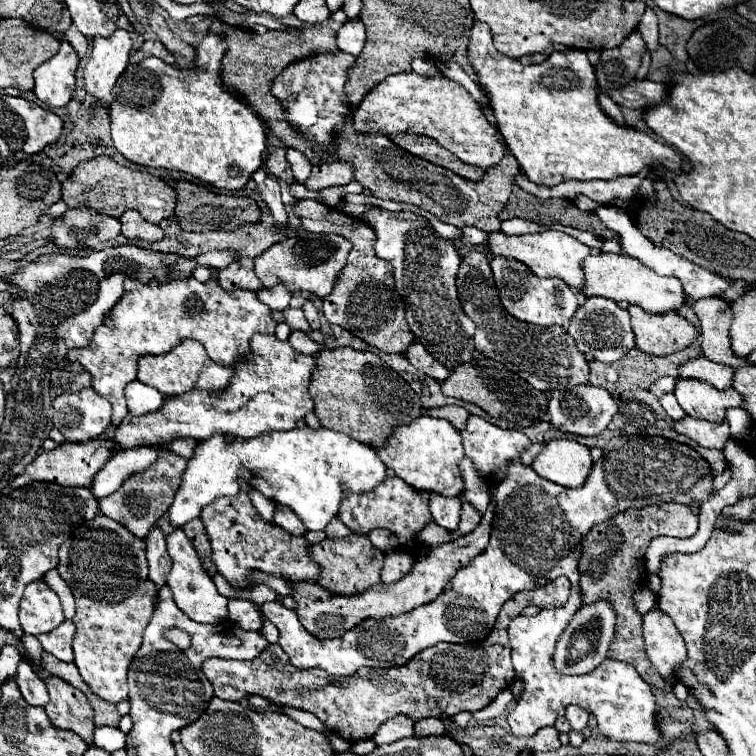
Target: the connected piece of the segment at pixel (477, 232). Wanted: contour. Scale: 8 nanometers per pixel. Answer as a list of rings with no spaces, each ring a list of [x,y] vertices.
[[[462,227],[462,233],[464,233],[462,237],[464,243],[484,243],[488,239],[488,233],[476,227]]]

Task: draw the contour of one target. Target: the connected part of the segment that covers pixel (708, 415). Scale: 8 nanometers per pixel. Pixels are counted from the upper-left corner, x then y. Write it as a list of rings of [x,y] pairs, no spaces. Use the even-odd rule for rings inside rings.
[[[678,377],[676,379],[676,391],[674,391],[680,407],[690,417],[700,417],[708,421],[722,421],[726,419],[728,407],[742,407],[742,397],[736,393],[736,389],[718,391],[712,389],[706,381],[692,381]]]

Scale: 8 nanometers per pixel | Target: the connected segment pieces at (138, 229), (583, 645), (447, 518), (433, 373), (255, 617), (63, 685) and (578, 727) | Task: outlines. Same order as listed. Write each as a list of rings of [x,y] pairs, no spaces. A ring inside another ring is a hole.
[[[126,211],[122,217],[120,217],[120,223],[122,223],[122,235],[126,239],[146,239],[146,241],[160,241],[164,237],[164,231],[154,225],[154,223],[148,223],[140,213],[136,211]]]
[[[596,601],[592,605],[584,605],[570,621],[570,625],[566,627],[566,631],[562,633],[562,637],[558,639],[556,651],[554,651],[554,665],[560,673],[568,673],[568,675],[580,675],[580,673],[588,673],[594,667],[598,667],[606,657],[608,657],[608,649],[614,637],[614,627],[616,627],[616,611],[612,609],[610,601]]]
[[[430,493],[430,513],[432,519],[448,529],[448,531],[456,531],[458,529],[458,521],[460,521],[460,507],[462,507],[462,499],[458,497],[440,497],[438,493]]]
[[[412,343],[412,345],[408,347],[406,359],[408,359],[418,371],[426,373],[428,377],[432,377],[432,379],[436,379],[436,381],[444,381],[444,379],[450,375],[450,371],[448,371],[444,365],[440,365],[440,363],[424,349],[424,345],[420,345],[420,343]]]
[[[232,599],[228,603],[228,611],[230,611],[230,621],[246,631],[258,631],[262,627],[262,617],[250,601]]]
[[[48,677],[46,687],[50,693],[50,703],[44,709],[52,725],[58,729],[72,729],[88,745],[92,745],[96,727],[92,723],[92,705],[86,695],[82,691],[76,691],[66,681],[60,681],[58,677]]]
[[[570,705],[570,707],[566,709],[566,719],[568,719],[568,723],[572,725],[572,729],[578,731],[578,733],[582,733],[584,727],[588,725],[588,717],[590,717],[588,711],[582,709],[582,707],[578,707],[578,705]]]

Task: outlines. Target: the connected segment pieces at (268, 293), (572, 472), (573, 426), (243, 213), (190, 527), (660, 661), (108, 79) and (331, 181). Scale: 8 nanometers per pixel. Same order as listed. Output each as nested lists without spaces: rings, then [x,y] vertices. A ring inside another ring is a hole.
[[[276,285],[276,287],[270,287],[270,289],[260,289],[256,295],[258,295],[258,301],[268,305],[272,311],[286,309],[288,303],[290,303],[290,297],[292,297],[288,293],[288,289],[284,289],[282,285]]]
[[[554,439],[534,459],[532,469],[552,483],[562,487],[580,487],[592,471],[590,449],[572,439]]]
[[[578,385],[576,389],[570,391],[556,391],[548,401],[550,423],[556,429],[574,435],[602,435],[602,431],[608,427],[608,423],[616,413],[618,413],[618,405],[610,397],[610,393],[594,385]]]
[[[176,181],[174,191],[176,191],[174,215],[184,231],[198,231],[198,233],[236,231],[236,227],[246,225],[246,223],[256,223],[260,217],[260,209],[258,209],[256,201],[250,197],[236,199],[234,195],[220,195],[202,185],[190,183],[190,181]],[[236,217],[238,217],[238,223],[236,223]]]
[[[200,519],[188,521],[188,525],[184,525],[182,531],[184,531],[186,537],[194,543],[194,547],[196,547],[196,551],[198,551],[198,555],[200,555],[200,559],[202,559],[206,571],[208,571],[208,575],[214,577],[214,575],[216,575],[216,565],[212,565],[212,559],[210,559],[210,557],[212,557],[212,549],[210,549],[210,545],[208,545],[208,535],[206,535],[204,523],[202,523]]]
[[[654,609],[644,615],[644,643],[646,655],[658,673],[664,679],[674,679],[676,669],[684,663],[688,651],[676,625],[672,625],[672,619],[666,617],[666,613]]]
[[[118,29],[110,37],[94,37],[92,55],[86,63],[84,81],[88,93],[102,105],[112,101],[112,87],[130,59],[130,31]]]
[[[324,163],[312,167],[312,173],[304,185],[310,191],[320,191],[334,185],[346,185],[350,181],[352,181],[352,167],[348,163]]]

